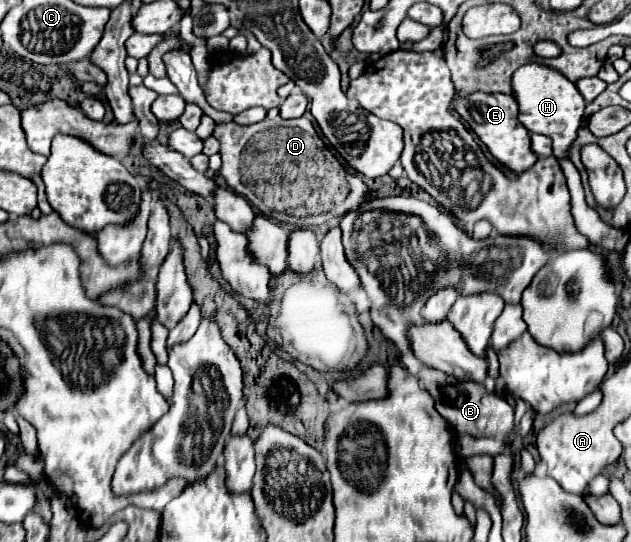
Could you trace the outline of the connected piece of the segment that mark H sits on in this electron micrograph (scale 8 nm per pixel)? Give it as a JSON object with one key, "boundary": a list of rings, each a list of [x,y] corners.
{"boundary":[[[530,62],[520,66],[512,76],[512,92],[514,100],[518,104],[520,116],[518,120],[536,134],[544,134],[552,140],[554,156],[562,158],[568,156],[568,148],[576,138],[576,132],[582,124],[582,114],[586,108],[584,98],[580,96],[578,88],[564,78],[562,74],[556,74],[554,68],[542,66],[538,62]]]}

